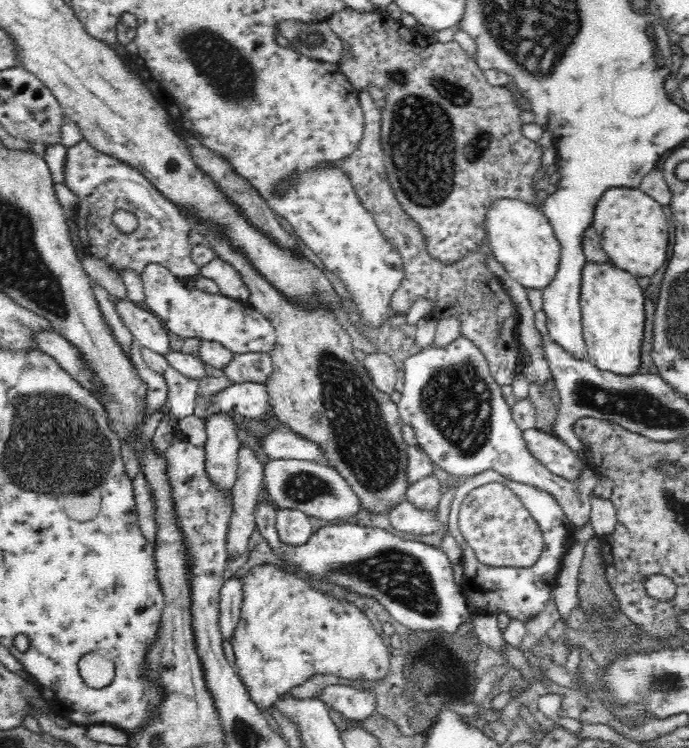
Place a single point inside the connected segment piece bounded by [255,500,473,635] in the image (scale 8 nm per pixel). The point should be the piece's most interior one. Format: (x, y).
(414, 582)

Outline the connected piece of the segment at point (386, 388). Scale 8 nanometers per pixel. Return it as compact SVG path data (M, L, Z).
M377 351L376 353L368 353L362 363L377 389L389 395L396 390L398 364L389 354Z

